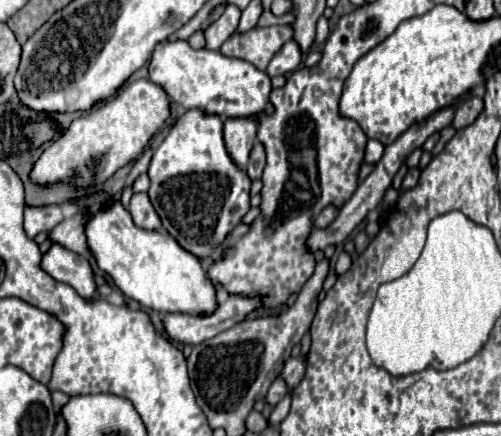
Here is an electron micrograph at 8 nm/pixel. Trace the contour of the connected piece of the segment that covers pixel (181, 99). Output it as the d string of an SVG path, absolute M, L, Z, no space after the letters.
M165 40L161 42L151 60L149 60L149 80L159 84L173 102L185 106L185 108L201 108L207 114L219 114L219 116L259 116L259 112L273 112L273 106L269 104L269 92L271 92L271 78L257 70L253 64L247 64L239 58L229 58L221 52L213 50L193 50L187 40Z

